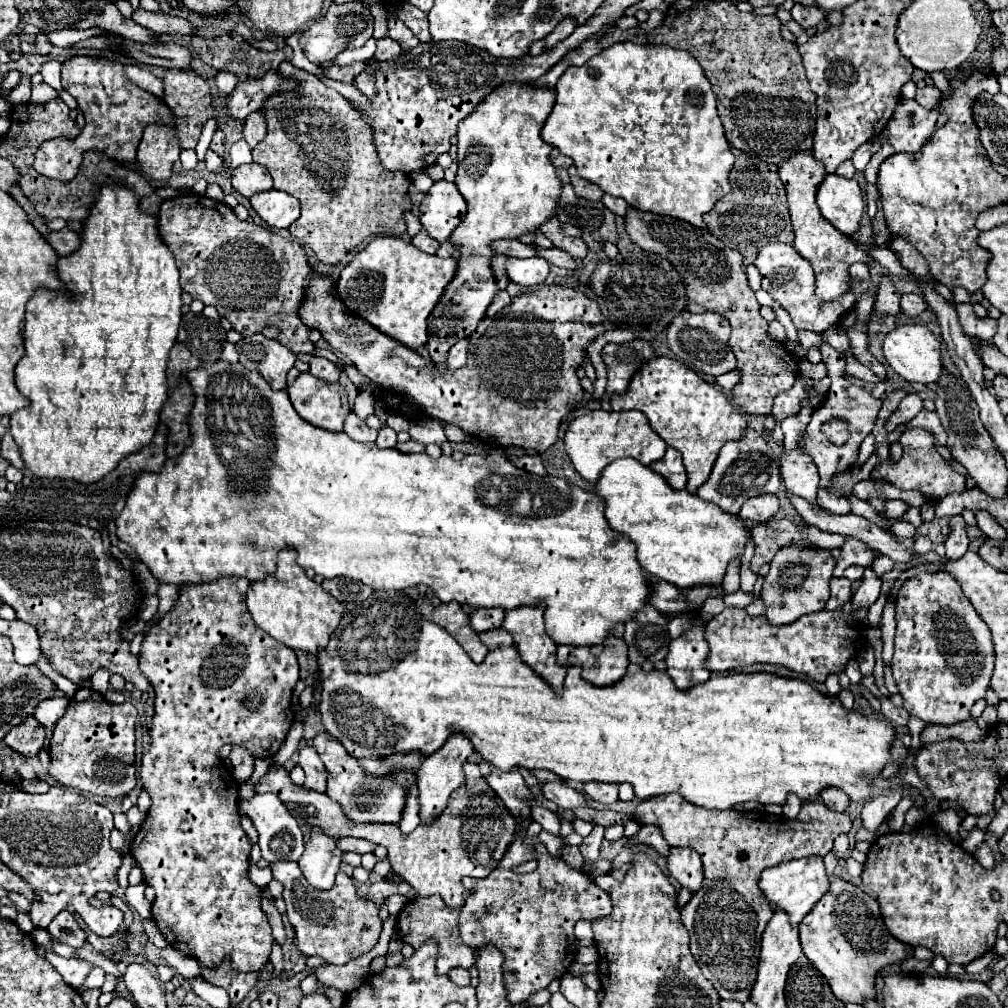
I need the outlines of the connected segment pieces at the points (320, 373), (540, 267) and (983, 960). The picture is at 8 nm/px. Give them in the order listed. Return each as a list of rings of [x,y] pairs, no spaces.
[[[313,356],[311,362],[309,362],[309,366],[311,366],[309,372],[311,372],[313,376],[317,376],[317,378],[321,378],[321,380],[325,380],[325,382],[339,382],[341,370],[339,370],[339,366],[333,364],[331,360]]]
[[[509,258],[507,260],[507,276],[511,282],[521,286],[539,286],[549,276],[549,262],[535,258]]]
[[[985,952],[983,956],[979,956],[977,960],[973,960],[971,964],[967,964],[965,966],[965,970],[967,970],[967,974],[979,974],[979,972],[985,972],[987,970],[987,966],[991,964],[991,960],[993,960],[993,952]]]

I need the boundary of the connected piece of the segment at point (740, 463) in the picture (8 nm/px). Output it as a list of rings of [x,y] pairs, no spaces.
[[[751,430],[751,448],[743,440],[727,442],[721,448],[719,458],[713,466],[713,472],[709,480],[697,490],[697,496],[717,504],[725,512],[737,514],[741,510],[741,504],[747,498],[753,498],[759,494],[775,494],[779,486],[781,486],[781,476],[779,476],[777,456],[773,454],[773,448],[763,440],[763,436]]]

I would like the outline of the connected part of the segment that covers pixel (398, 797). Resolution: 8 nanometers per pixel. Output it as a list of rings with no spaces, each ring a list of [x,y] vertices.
[[[321,732],[313,738],[313,746],[319,752],[319,758],[323,760],[329,780],[327,780],[327,794],[329,798],[335,798],[349,820],[355,822],[393,822],[399,824],[401,810],[405,806],[405,790],[393,782],[393,778],[367,778],[361,764],[347,754],[347,750],[341,746],[339,740],[335,740],[329,732]]]

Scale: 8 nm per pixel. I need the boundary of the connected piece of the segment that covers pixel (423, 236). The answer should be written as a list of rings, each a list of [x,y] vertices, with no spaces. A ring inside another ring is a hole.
[[[421,230],[419,234],[415,234],[415,236],[411,238],[411,244],[413,244],[415,248],[419,248],[419,250],[427,252],[427,254],[435,254],[435,252],[437,252],[437,248],[439,248],[439,242],[437,242],[437,240],[433,240],[425,230]]]

